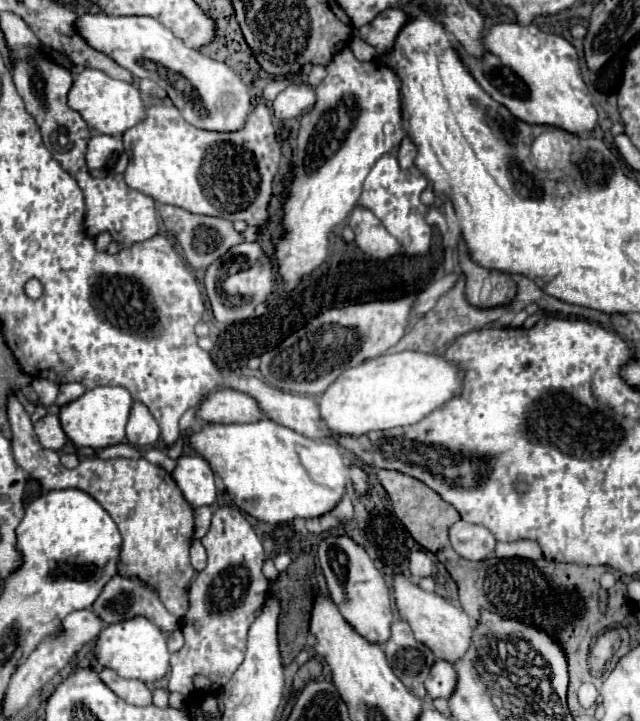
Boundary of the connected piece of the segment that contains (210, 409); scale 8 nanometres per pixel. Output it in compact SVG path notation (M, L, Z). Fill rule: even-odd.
M222 388L212 394L208 394L198 410L198 418L204 422L258 422L264 418L264 412L260 410L258 402L244 392Z

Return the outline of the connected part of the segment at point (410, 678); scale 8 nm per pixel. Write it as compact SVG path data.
M396 620L392 624L392 634L386 644L382 644L382 650L386 652L386 658L394 670L394 674L412 690L418 698L426 696L424 680L434 664L434 654L424 644L420 644L408 622Z

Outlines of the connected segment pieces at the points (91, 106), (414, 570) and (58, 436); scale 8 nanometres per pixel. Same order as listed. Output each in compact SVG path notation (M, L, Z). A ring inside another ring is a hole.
M84 68L80 74L76 74L72 90L68 92L68 106L76 110L90 128L94 128L100 134L112 134L112 136L120 136L128 128L142 122L146 108L134 84L114 80L108 74L94 68Z
M418 550L418 552L410 554L410 574L414 578L430 576L432 568L434 568L434 562L432 562L432 558L424 550Z
M46 414L34 424L34 432L38 436L40 446L48 450L60 450L66 444L66 434L60 428L60 420L56 414Z

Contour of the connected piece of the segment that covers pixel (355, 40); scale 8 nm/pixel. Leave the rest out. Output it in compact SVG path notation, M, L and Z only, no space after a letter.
M352 32L352 42L348 42L348 46L354 50L354 54L356 54L360 60L374 60L374 58L376 58L374 48L368 48L368 50L366 50L366 44L360 40L358 32Z

